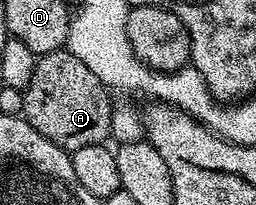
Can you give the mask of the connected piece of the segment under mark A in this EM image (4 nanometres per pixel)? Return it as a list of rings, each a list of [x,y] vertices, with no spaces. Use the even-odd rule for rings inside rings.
[[[70,51],[48,52],[39,57],[30,86],[24,88],[23,94],[24,119],[38,130],[38,134],[50,138],[54,146],[69,154],[82,150],[82,146],[105,143],[112,135],[114,103],[110,89],[90,66],[86,66],[86,62],[74,58]]]

